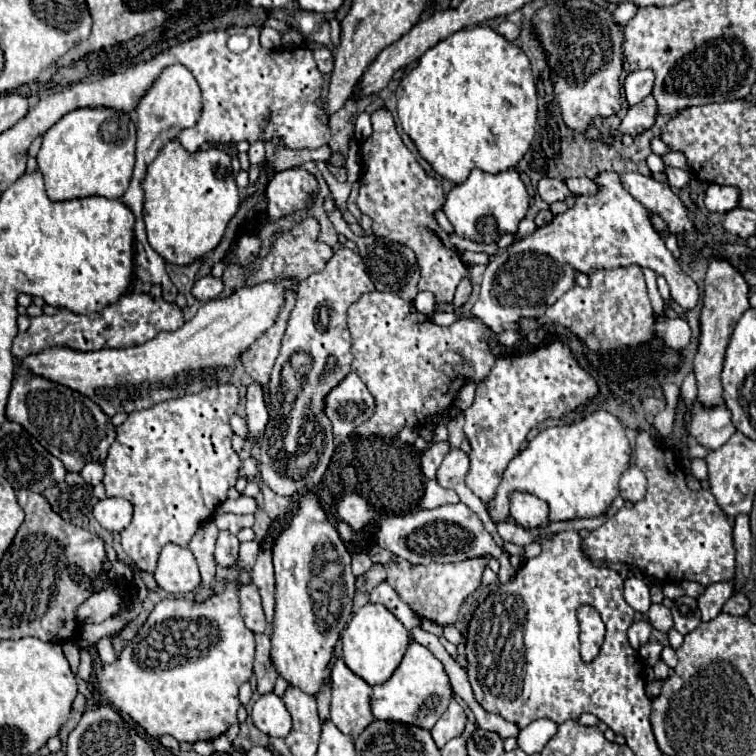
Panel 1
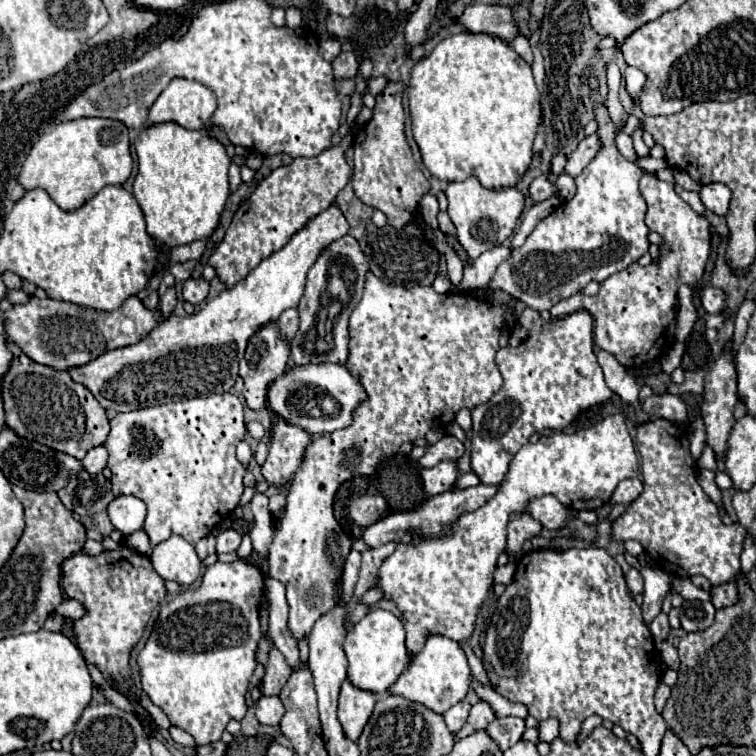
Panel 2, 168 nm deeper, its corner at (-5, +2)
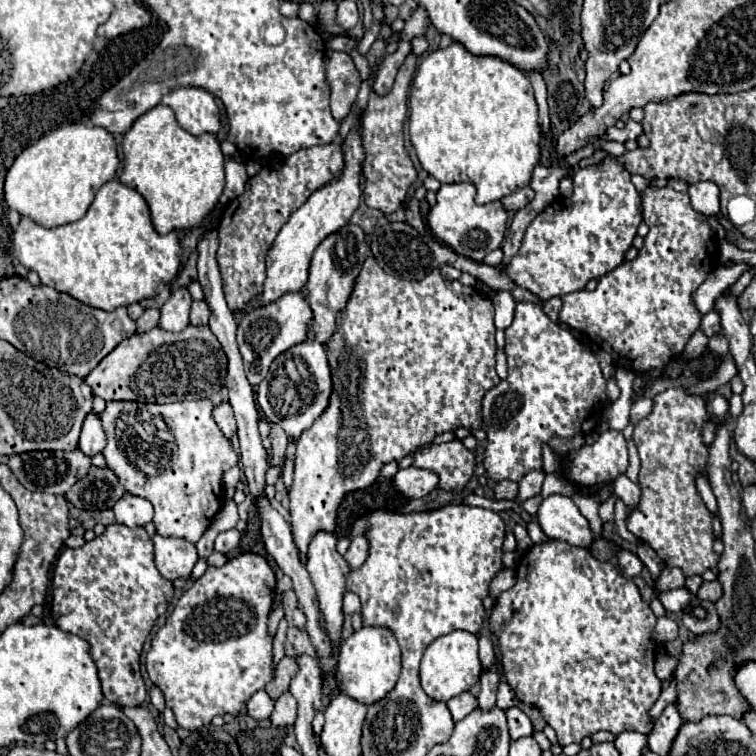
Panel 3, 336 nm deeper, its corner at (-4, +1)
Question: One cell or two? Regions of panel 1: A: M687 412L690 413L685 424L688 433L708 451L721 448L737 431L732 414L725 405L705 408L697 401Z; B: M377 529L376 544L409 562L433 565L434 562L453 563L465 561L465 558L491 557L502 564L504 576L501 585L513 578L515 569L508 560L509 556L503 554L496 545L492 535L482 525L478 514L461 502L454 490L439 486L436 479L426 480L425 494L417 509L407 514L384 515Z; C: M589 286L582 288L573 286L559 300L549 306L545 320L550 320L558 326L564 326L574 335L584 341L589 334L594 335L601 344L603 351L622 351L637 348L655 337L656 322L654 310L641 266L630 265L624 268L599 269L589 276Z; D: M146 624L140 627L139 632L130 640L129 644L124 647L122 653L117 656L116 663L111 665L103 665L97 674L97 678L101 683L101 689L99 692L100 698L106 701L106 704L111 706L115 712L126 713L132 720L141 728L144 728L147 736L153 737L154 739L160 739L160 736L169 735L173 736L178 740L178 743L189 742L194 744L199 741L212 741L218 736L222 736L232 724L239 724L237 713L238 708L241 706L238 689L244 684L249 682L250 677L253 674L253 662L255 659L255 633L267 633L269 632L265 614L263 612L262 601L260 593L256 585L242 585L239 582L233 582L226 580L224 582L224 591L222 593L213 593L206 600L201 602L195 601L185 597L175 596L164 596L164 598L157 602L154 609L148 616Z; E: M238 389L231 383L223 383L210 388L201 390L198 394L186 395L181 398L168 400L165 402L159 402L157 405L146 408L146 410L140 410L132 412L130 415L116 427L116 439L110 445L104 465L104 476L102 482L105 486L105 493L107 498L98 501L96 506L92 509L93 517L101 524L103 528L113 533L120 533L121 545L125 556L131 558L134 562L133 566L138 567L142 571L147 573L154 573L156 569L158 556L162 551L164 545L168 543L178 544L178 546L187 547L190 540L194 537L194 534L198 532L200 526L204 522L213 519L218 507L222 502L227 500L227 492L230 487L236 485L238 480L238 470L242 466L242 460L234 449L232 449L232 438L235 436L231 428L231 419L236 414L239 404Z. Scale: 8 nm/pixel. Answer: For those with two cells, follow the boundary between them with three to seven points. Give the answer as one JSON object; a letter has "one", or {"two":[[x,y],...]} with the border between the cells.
{"A":"one","B":{"two":[[459,501],[445,503],[436,507],[418,508]]},"C":"one","D":{"two":[[241,586],[238,591],[240,615],[243,623],[255,632]]},"E":{"two":[[107,497],[123,497],[132,507],[131,520],[118,532]]}}

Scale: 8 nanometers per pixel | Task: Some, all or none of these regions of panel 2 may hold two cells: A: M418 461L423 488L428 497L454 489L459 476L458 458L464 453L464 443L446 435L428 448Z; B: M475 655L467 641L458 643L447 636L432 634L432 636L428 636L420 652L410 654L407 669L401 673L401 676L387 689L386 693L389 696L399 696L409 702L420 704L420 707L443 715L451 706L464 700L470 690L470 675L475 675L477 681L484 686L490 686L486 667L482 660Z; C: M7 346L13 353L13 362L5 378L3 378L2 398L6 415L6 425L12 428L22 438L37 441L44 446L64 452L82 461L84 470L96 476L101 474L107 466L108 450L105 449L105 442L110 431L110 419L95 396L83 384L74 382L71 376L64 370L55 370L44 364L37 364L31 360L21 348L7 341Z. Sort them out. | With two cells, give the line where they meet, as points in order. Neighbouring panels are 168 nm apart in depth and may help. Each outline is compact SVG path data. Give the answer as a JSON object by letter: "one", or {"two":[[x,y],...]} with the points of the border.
{"A":{"two":[[457,461],[455,459],[444,459],[432,467],[420,468]]},"B":{"two":[[460,643],[459,647],[466,657],[472,674]]},"C":{"two":[[103,446],[93,447],[82,458],[82,461]]}}

